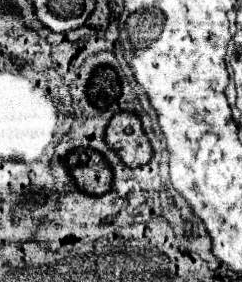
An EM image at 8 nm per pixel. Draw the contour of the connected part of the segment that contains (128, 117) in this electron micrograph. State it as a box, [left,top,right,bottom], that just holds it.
[106,112,154,168]

